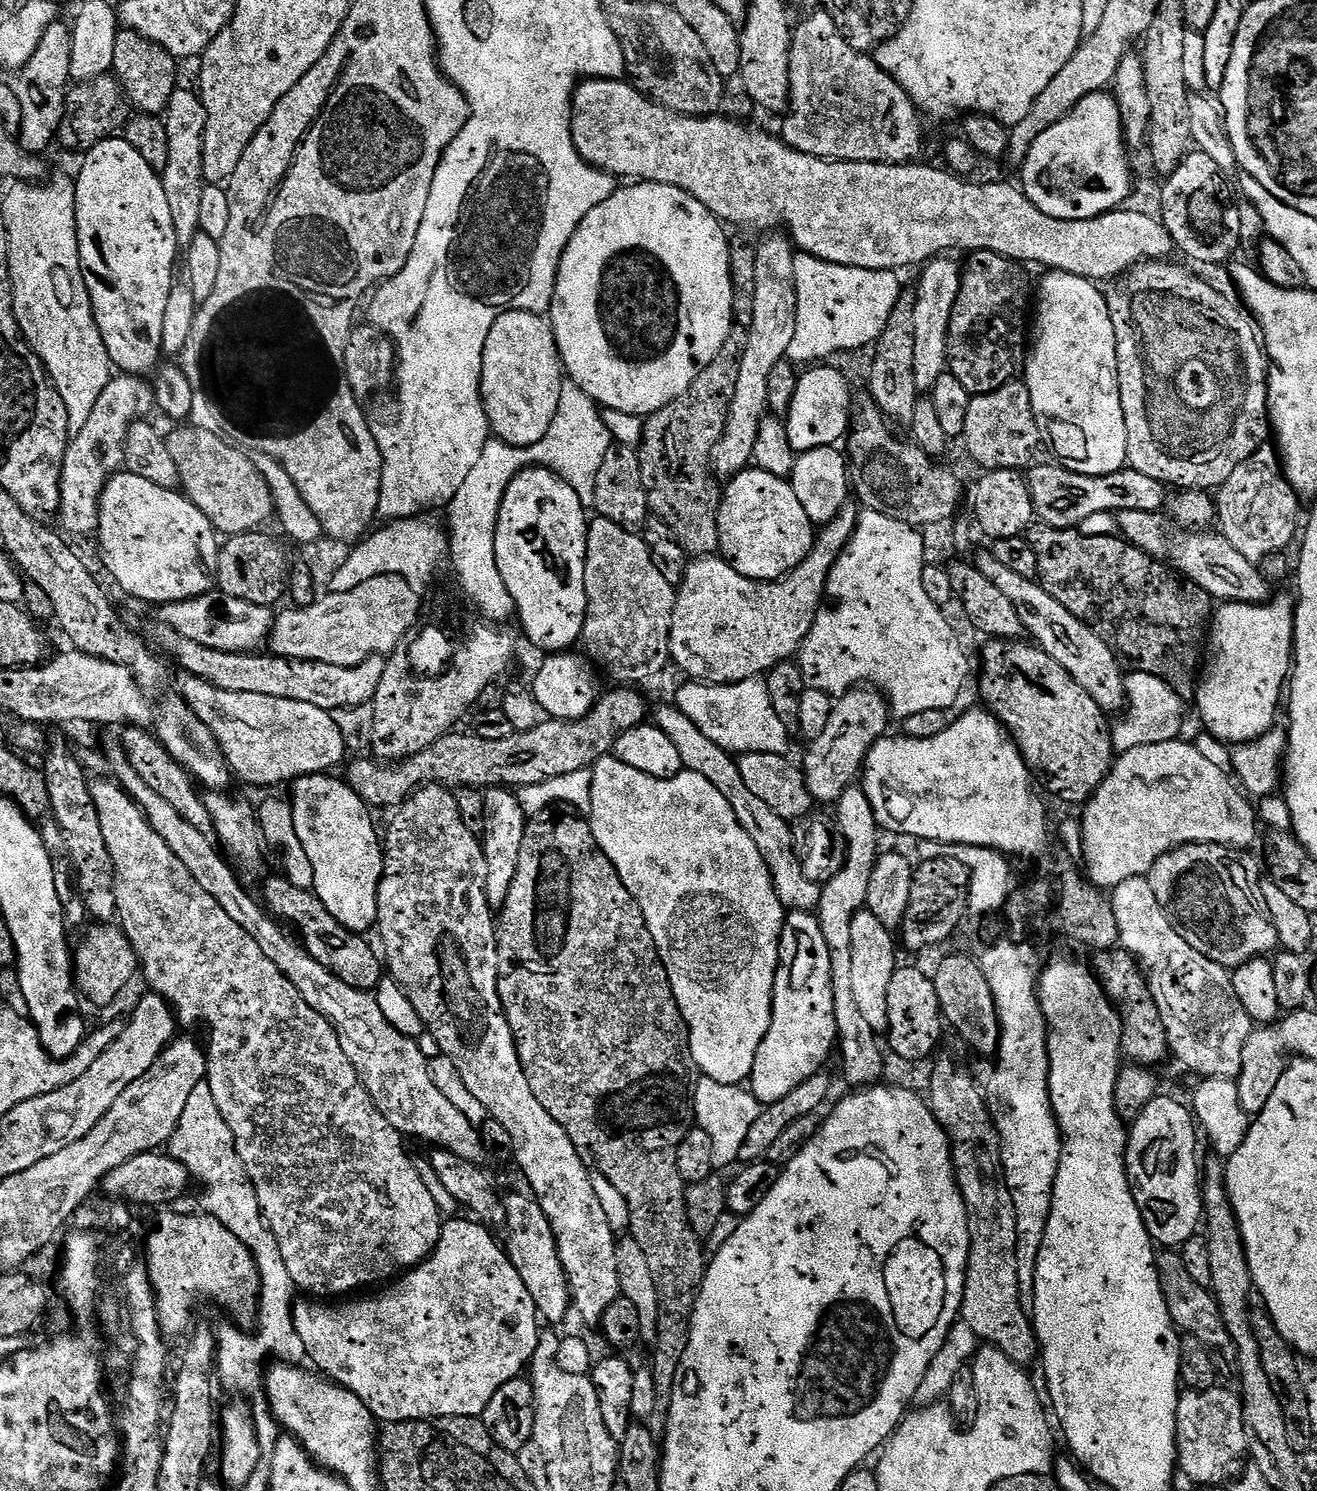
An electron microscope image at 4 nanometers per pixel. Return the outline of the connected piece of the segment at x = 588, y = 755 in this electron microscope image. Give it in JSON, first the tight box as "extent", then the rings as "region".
{"extent":[346,686,650,809],"region":[[[616,686],[613,692],[605,696],[603,693],[580,720],[549,718],[542,722],[542,726],[534,726],[534,730],[512,731],[510,738],[498,738],[495,742],[471,734],[449,734],[426,750],[396,763],[377,762],[372,758],[353,759],[356,761],[347,765],[346,783],[352,787],[354,794],[358,794],[373,809],[395,809],[425,784],[440,784],[449,790],[519,790],[550,778],[562,778],[562,774],[574,774],[574,770],[591,769],[597,760],[613,751],[620,735],[632,728],[639,728],[649,716],[650,708],[648,712],[648,704],[640,690],[632,686]]]}

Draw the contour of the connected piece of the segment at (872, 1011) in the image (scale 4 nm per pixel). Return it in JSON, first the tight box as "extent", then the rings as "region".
{"extent":[850,910,898,1034],"region":[[[867,910],[857,912],[850,926],[850,987],[854,990],[854,1002],[858,1005],[862,1018],[866,1018],[866,1022],[870,1022],[878,1034],[887,1033],[888,1030],[886,994],[890,990],[890,978],[898,967],[897,941],[894,936],[892,941],[892,936],[893,933]]]}

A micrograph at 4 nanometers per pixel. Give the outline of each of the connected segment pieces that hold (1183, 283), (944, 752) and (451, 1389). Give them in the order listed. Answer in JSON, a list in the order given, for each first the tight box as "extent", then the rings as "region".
[{"extent":[1107,262,1268,490],"region":[[[1145,262],[1129,268],[1122,276],[1111,281],[1107,289],[1110,322],[1114,322],[1114,338],[1118,354],[1118,390],[1122,398],[1122,414],[1126,418],[1126,446],[1128,447],[1127,467],[1154,478],[1159,484],[1171,486],[1176,490],[1218,490],[1266,443],[1266,413],[1268,410],[1268,381],[1266,379],[1266,356],[1262,351],[1262,340],[1258,329],[1250,319],[1249,313],[1239,303],[1231,304],[1216,288],[1211,288],[1204,280],[1183,272],[1168,264],[1172,262]]]},{"extent":[862,707,1048,858],"region":[[[983,707],[953,719],[942,734],[912,740],[906,735],[885,735],[868,752],[862,769],[862,787],[885,833],[916,836],[917,841],[969,844],[993,848],[1009,858],[1036,856],[1048,848],[1048,816],[1044,804],[1032,793],[1034,776],[1003,724]]]},{"extent":[293,1219,541,1424],"region":[[[475,1219],[443,1221],[440,1229],[440,1241],[422,1263],[415,1268],[407,1269],[395,1282],[389,1283],[385,1292],[377,1296],[368,1296],[365,1300],[356,1300],[352,1308],[348,1302],[317,1302],[312,1298],[304,1298],[293,1307],[294,1327],[305,1347],[305,1354],[309,1361],[316,1363],[321,1368],[329,1381],[335,1382],[341,1388],[348,1388],[358,1397],[377,1421],[384,1424],[397,1424],[407,1420],[437,1420],[440,1416],[475,1416],[480,1418],[486,1410],[490,1398],[497,1394],[499,1388],[506,1382],[516,1379],[523,1373],[523,1368],[532,1360],[536,1347],[540,1344],[541,1321],[534,1302],[530,1298],[530,1290],[518,1278],[518,1270],[510,1262],[507,1251],[496,1245],[496,1240],[491,1236],[489,1229]]]}]

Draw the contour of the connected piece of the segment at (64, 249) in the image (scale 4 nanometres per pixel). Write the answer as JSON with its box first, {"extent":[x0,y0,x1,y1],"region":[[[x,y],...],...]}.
{"extent":[2,175,114,434],"region":[[[71,175],[54,176],[47,182],[24,182],[19,186],[9,187],[12,189],[9,190],[8,197],[4,200],[2,218],[6,222],[6,230],[8,231],[8,273],[12,275],[12,309],[14,310],[14,318],[20,327],[20,335],[32,347],[36,357],[44,363],[48,378],[51,380],[56,393],[62,398],[62,402],[68,411],[69,433],[75,434],[78,430],[82,430],[82,426],[86,426],[86,418],[90,418],[90,410],[94,410],[94,402],[98,402],[98,394],[102,394],[102,390],[106,390],[106,386],[112,381],[114,365],[110,354],[106,350],[106,342],[102,342],[102,334],[96,325],[90,294],[86,290],[86,282],[84,281],[85,271],[83,266],[80,265],[80,247],[78,246],[78,230],[76,229],[76,186]]]}

